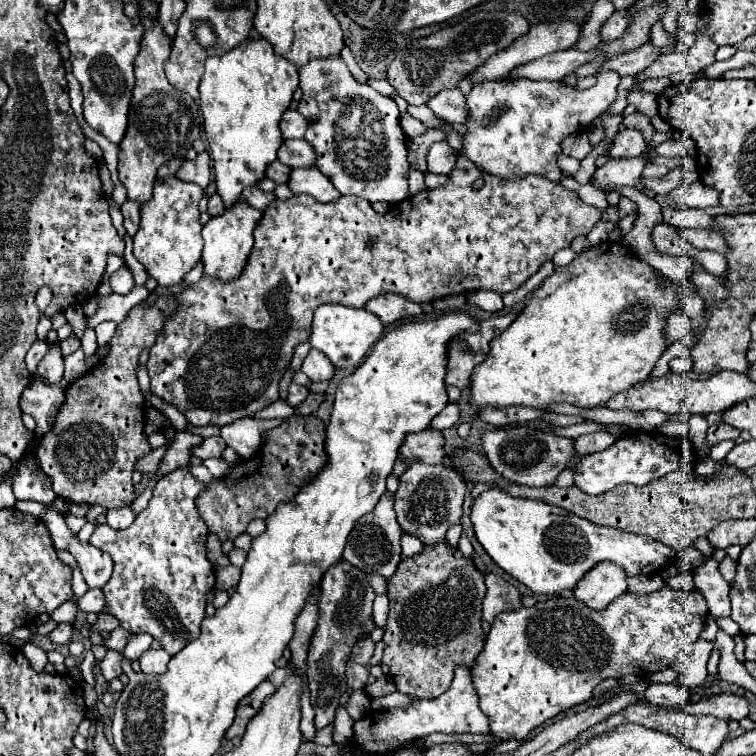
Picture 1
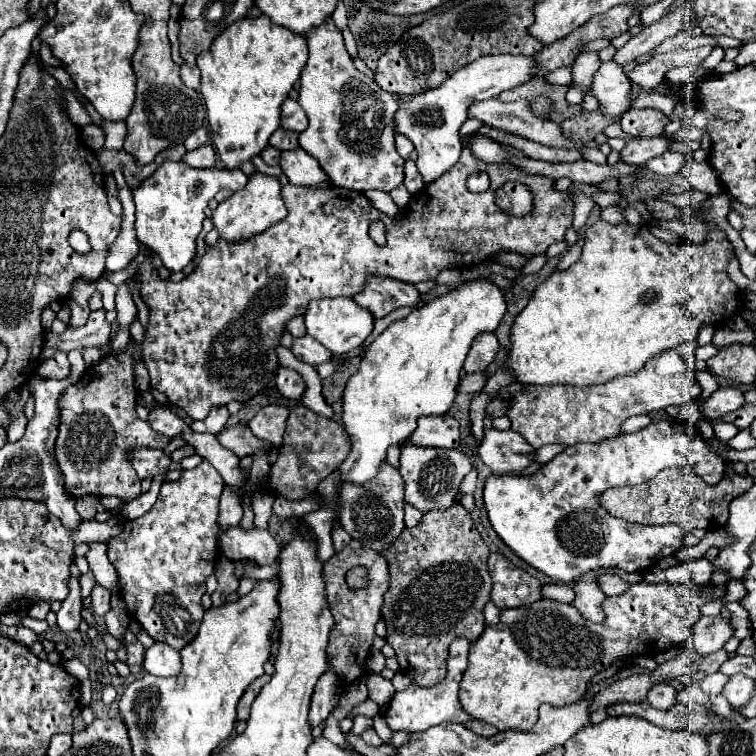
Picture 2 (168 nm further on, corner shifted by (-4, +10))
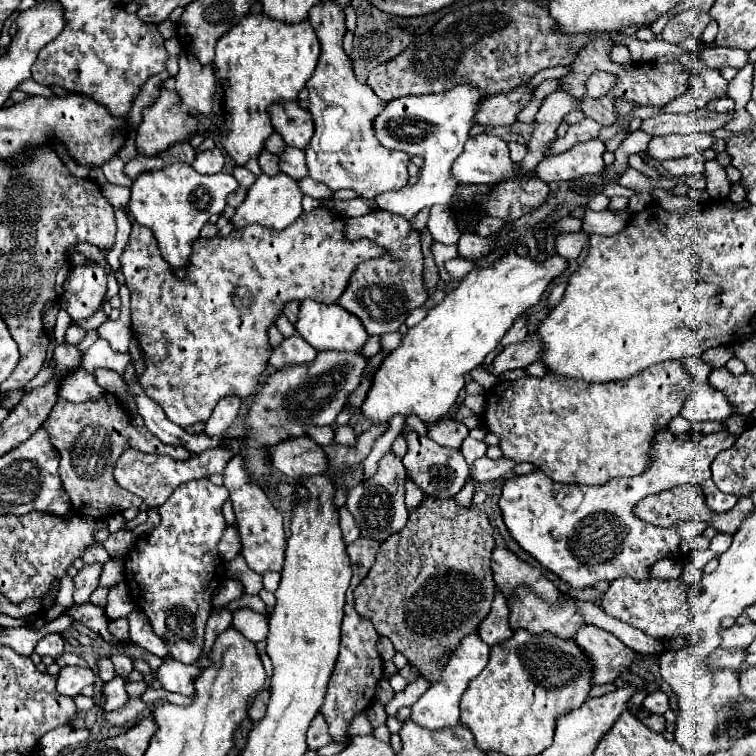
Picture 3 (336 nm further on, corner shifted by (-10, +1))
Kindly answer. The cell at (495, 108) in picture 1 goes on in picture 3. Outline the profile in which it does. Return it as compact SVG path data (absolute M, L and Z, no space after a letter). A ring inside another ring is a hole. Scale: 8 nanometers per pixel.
M690 9L686 13L678 13L662 31L664 41L668 43L680 43L688 35L702 35L710 21L710 15L698 9Z

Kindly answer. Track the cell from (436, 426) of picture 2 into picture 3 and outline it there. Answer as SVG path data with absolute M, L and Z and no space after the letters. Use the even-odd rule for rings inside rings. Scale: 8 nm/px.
M442 419L440 423L428 427L428 437L444 447L460 449L466 435L468 435L468 427L460 421L454 421L454 419Z

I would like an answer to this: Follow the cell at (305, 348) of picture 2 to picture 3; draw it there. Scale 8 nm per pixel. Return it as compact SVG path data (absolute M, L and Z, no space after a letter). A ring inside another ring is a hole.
M300 335L284 337L278 347L272 349L272 355L268 359L268 365L280 369L282 365L294 365L294 363L310 363L316 357L316 349L308 347Z

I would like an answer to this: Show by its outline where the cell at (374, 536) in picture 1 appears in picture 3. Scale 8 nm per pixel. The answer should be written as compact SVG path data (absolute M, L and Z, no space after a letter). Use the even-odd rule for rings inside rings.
M386 453L378 463L378 471L368 481L348 491L346 507L352 511L362 531L362 537L384 541L388 539L388 535L400 531L406 525L408 509L404 505L404 479L406 479L406 469L402 465L402 459L396 457L394 453Z

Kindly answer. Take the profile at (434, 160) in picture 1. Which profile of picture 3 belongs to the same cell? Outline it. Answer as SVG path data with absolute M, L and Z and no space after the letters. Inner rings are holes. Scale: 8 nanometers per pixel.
M454 87L452 91L438 95L408 95L386 103L384 111L374 119L376 139L386 149L404 151L408 155L422 155L424 167L420 171L418 183L406 185L406 189L376 195L374 201L378 209L386 209L404 217L406 221L412 221L416 213L424 207L450 203L456 191L456 183L448 179L448 171L452 169L452 163L460 157L470 127L474 127L474 113L480 99L484 99L484 93L476 91L474 87Z

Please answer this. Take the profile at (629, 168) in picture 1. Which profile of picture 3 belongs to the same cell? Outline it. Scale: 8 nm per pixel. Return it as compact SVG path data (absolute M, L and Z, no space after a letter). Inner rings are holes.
M696 133L696 135L664 135L654 137L648 145L648 153L652 159L666 161L676 157L686 157L692 153L704 153L716 143L716 137L710 133Z

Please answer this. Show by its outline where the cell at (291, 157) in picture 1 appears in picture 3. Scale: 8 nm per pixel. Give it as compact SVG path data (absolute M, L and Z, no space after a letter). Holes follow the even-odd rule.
M272 133L272 135L264 141L264 149L270 151L270 153L274 153L274 155L278 155L284 147L286 147L286 143L282 141L282 137L280 137L278 133Z

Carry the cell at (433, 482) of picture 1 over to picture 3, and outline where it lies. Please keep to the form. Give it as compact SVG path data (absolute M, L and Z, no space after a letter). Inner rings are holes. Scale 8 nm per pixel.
M416 431L406 433L408 453L404 455L404 467L414 483L418 483L424 491L424 495L440 495L440 499L454 497L468 481L470 477L470 465L464 461L464 455L460 449L450 449L434 443L430 437L418 435Z

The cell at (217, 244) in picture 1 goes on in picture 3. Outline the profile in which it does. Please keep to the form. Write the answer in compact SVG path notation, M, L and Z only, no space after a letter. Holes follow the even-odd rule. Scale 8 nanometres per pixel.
M278 173L274 177L260 175L254 181L254 185L248 189L244 203L236 209L236 213L230 221L234 223L236 229L258 223L262 227L280 231L280 229L286 229L288 225L292 225L300 215L302 215L302 191L298 189L298 181L284 175L284 173Z

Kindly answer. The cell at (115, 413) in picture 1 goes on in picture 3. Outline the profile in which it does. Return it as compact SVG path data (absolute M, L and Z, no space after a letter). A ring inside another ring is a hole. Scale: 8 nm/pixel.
M106 393L98 401L76 403L76 405L60 399L50 419L44 423L44 429L48 431L52 447L60 455L60 477L64 491L70 497L74 515L84 515L92 519L106 519L102 515L114 515L130 507L142 505L140 497L132 495L130 491L124 491L122 487L116 487L116 481L112 479L112 467L126 449L132 447L142 453L158 453L158 455L168 455L172 459L190 457L190 453L184 447L172 447L160 443L160 439L156 439L156 435L152 435L146 427L130 425L128 413L118 405L112 393Z

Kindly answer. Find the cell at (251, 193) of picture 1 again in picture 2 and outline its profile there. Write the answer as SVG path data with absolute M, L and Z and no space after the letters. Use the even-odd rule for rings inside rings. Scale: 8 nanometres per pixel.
M166 160L148 180L142 182L140 188L134 190L138 242L152 254L158 254L170 272L180 272L196 254L196 238L202 232L202 222L206 218L204 210L214 194L226 186L240 190L246 184L248 176L240 168L232 172L218 168L198 170L186 166L184 162Z

